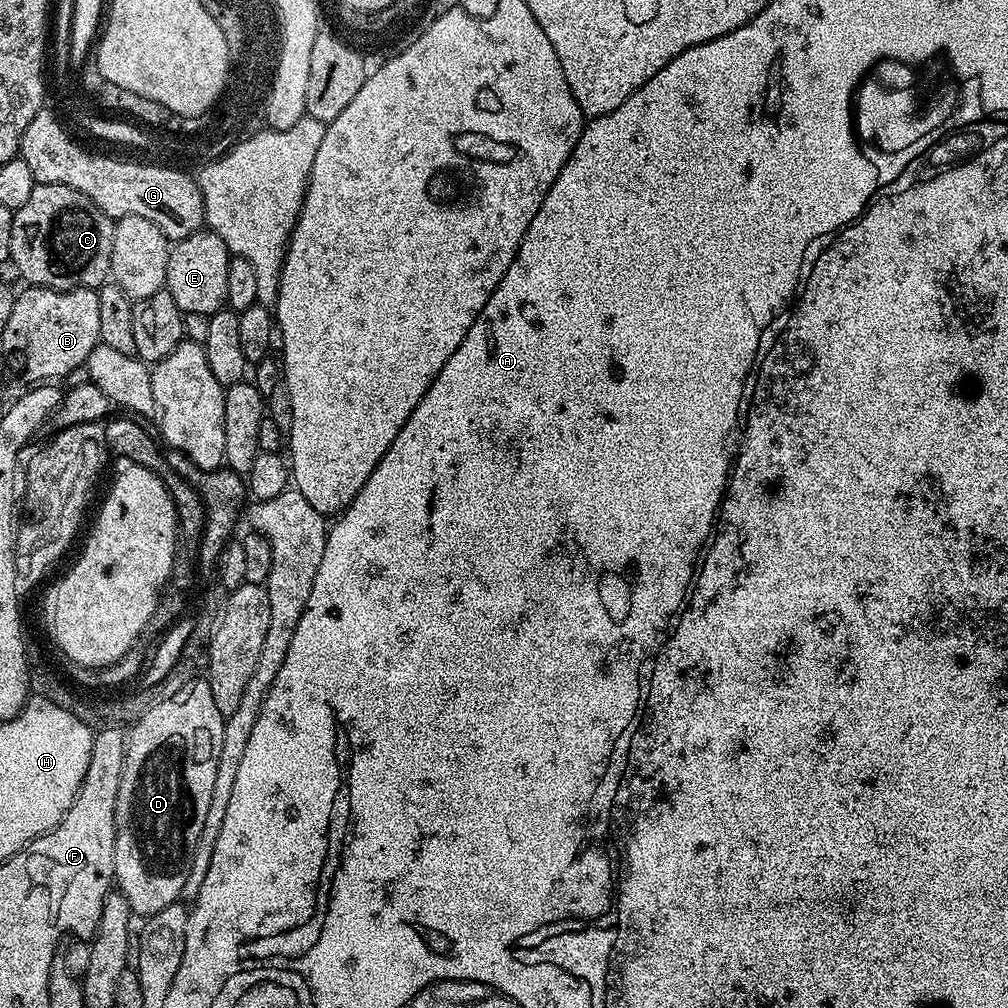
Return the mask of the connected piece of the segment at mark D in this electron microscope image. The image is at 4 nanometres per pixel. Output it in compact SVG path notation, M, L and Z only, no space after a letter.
M207 679L192 680L181 692L168 696L165 700L157 699L150 710L146 710L135 724L131 725L124 746L124 765L122 766L122 782L118 782L118 802L116 803L116 837L114 838L114 877L115 887L126 898L133 913L141 918L152 917L166 906L180 900L182 886L186 886L186 874L190 874L190 866L194 858L194 850L198 846L198 838L202 834L202 826L206 822L206 810L210 810L210 798L214 794L214 774L218 774L218 753L222 750L222 730L224 717L214 706L214 694L210 690Z

